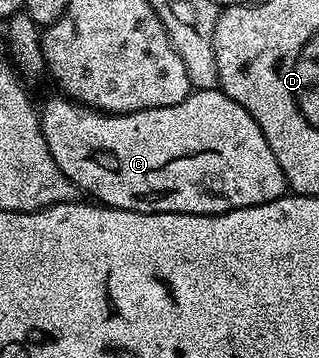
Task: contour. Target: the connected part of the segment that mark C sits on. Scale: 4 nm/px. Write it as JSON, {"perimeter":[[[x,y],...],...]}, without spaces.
{"perimeter":[[[215,88],[192,91],[191,95],[186,96],[177,106],[161,106],[153,110],[118,114],[97,112],[93,108],[88,108],[86,104],[76,104],[74,100],[69,100],[62,94],[55,94],[52,100],[44,102],[43,108],[41,104],[39,125],[45,142],[49,146],[49,154],[53,154],[53,162],[57,162],[61,174],[65,174],[65,178],[69,178],[69,182],[73,182],[80,193],[88,192],[92,196],[88,196],[92,201],[109,208],[134,212],[188,212],[198,216],[216,216],[229,210],[273,202],[279,196],[284,195],[289,188],[281,166],[277,166],[277,158],[269,142],[265,142],[265,134],[261,134],[261,126],[257,126],[257,122],[253,122],[251,115],[241,106],[237,106],[233,98],[229,98],[223,91]]]}

